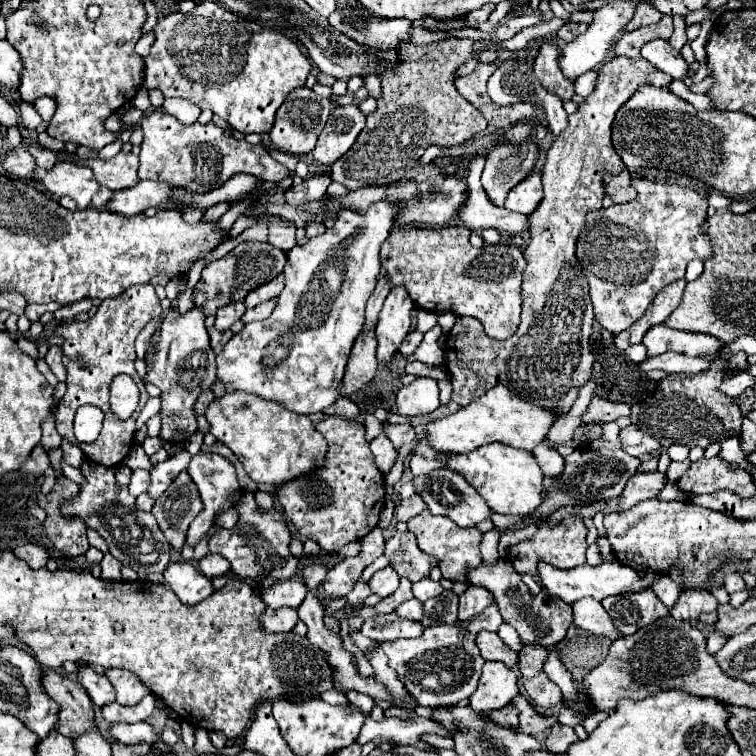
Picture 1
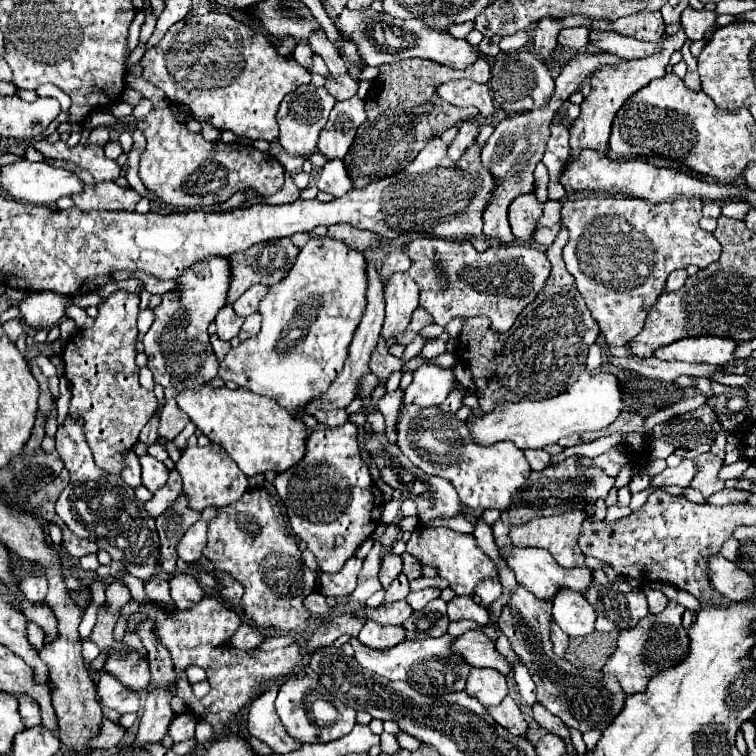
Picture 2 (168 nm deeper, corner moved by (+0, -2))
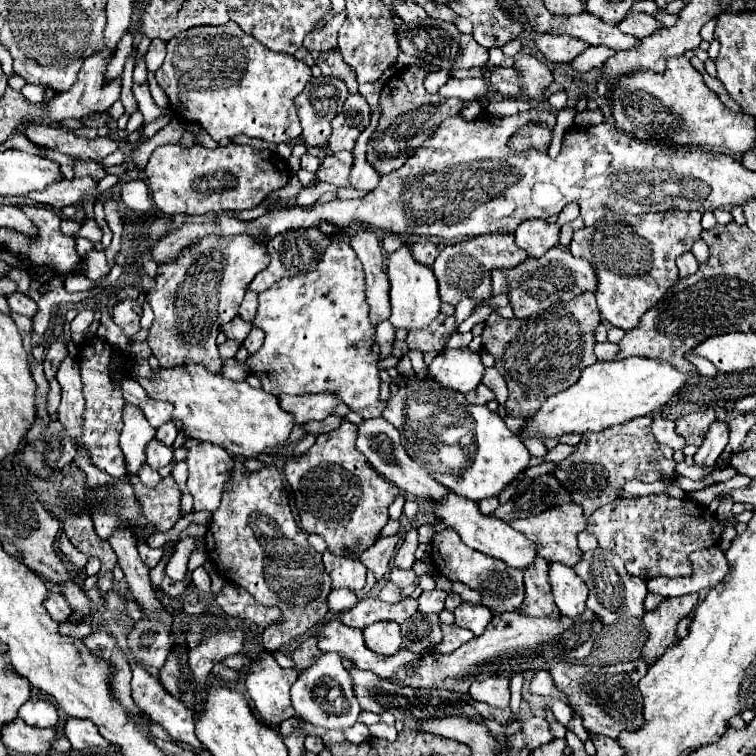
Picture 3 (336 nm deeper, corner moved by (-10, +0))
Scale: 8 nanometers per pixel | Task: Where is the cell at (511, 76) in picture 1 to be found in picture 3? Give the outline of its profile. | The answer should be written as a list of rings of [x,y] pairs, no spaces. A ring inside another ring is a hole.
[[[530,54],[516,56],[512,68],[494,68],[488,74],[488,84],[506,98],[542,98],[542,90],[552,82],[552,72]]]

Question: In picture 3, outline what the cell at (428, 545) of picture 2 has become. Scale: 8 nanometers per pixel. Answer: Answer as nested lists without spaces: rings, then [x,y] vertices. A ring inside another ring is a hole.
[[[450,528],[434,536],[434,552],[431,558],[442,576],[446,576],[450,582],[462,582],[472,590],[482,592],[482,604],[490,608],[492,614],[504,614],[504,612],[516,612],[524,602],[524,580],[522,572],[516,568],[510,568],[506,562],[490,558],[478,550],[468,548],[462,544],[456,532],[450,532]]]

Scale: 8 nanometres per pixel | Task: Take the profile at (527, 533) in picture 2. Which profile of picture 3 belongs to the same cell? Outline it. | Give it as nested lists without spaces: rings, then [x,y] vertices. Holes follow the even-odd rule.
[[[560,504],[560,506],[554,506],[554,508],[548,508],[536,516],[530,516],[530,518],[524,518],[524,520],[514,520],[510,522],[510,526],[518,532],[522,532],[532,544],[536,544],[536,552],[546,558],[548,562],[562,562],[566,566],[574,566],[576,560],[582,558],[582,550],[578,548],[578,542],[576,542],[576,536],[578,532],[582,532],[586,528],[586,518],[584,518],[584,512],[578,504]]]

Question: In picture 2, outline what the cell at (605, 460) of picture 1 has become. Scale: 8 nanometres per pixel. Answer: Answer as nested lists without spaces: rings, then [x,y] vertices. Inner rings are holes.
[[[570,456],[554,466],[550,466],[548,470],[540,470],[540,472],[532,472],[526,486],[520,490],[520,494],[516,494],[516,506],[512,506],[512,510],[504,510],[504,514],[498,518],[496,526],[492,526],[496,544],[500,546],[500,554],[508,554],[510,552],[510,530],[512,526],[520,526],[526,524],[534,518],[542,518],[542,516],[554,516],[554,514],[564,514],[570,510],[584,510],[584,506],[594,504],[596,500],[606,500],[608,492],[614,486],[614,478],[608,476],[604,470],[596,468],[596,466],[584,466],[580,464],[580,456]]]

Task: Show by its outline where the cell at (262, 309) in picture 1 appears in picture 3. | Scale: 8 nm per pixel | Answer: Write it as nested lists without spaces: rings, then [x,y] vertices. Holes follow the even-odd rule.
[[[254,328],[254,330],[246,336],[246,340],[242,342],[242,346],[248,350],[248,354],[256,354],[256,352],[260,350],[262,342],[264,342],[264,332],[262,332],[260,328]]]

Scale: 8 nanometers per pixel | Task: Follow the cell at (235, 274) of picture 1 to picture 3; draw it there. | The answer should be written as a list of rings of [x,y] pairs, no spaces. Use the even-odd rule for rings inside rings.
[[[298,228],[298,230],[286,230],[274,236],[274,240],[268,242],[268,252],[270,252],[270,264],[256,274],[256,278],[250,282],[252,292],[262,292],[270,288],[274,282],[282,280],[284,276],[296,276],[296,274],[306,274],[316,268],[316,264],[322,260],[324,250],[330,246],[332,236],[322,234],[318,228]]]

